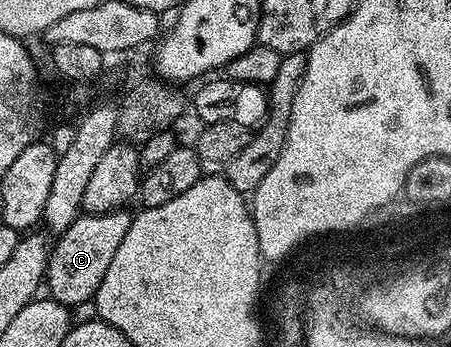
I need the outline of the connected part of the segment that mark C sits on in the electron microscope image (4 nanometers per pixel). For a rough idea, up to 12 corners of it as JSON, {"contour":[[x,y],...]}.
{"contour":[[80,214],[54,240],[45,291],[94,300],[133,218]]}

